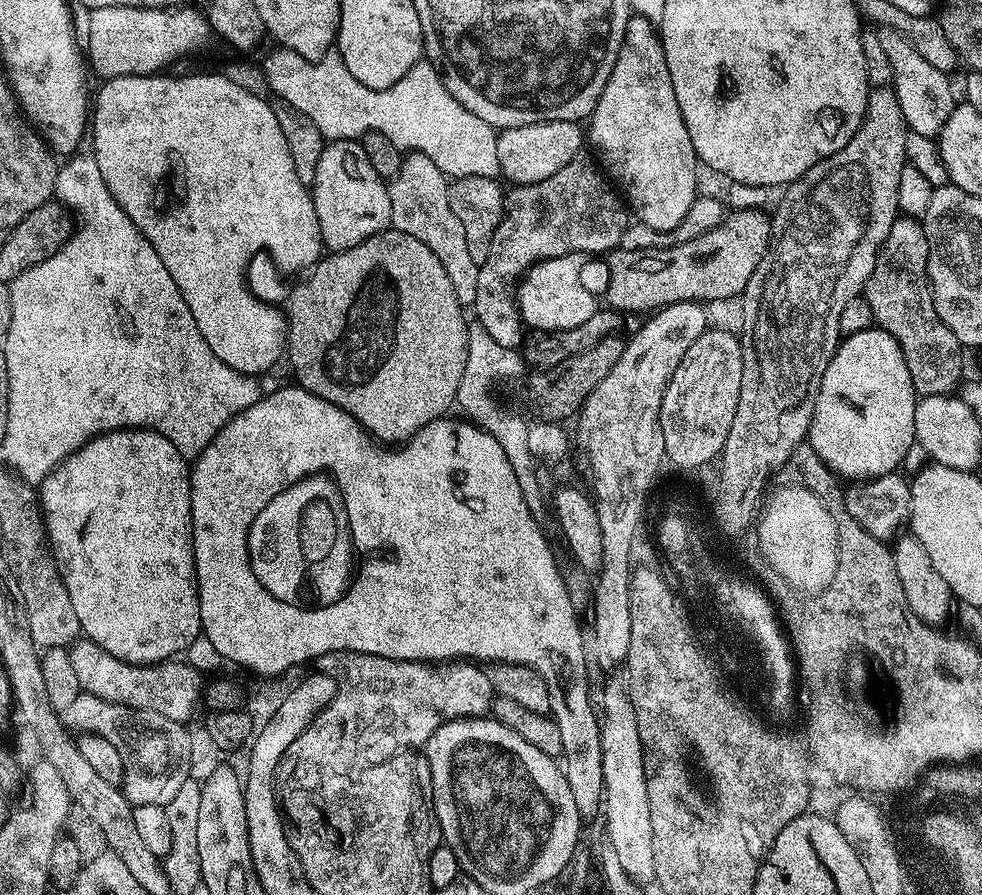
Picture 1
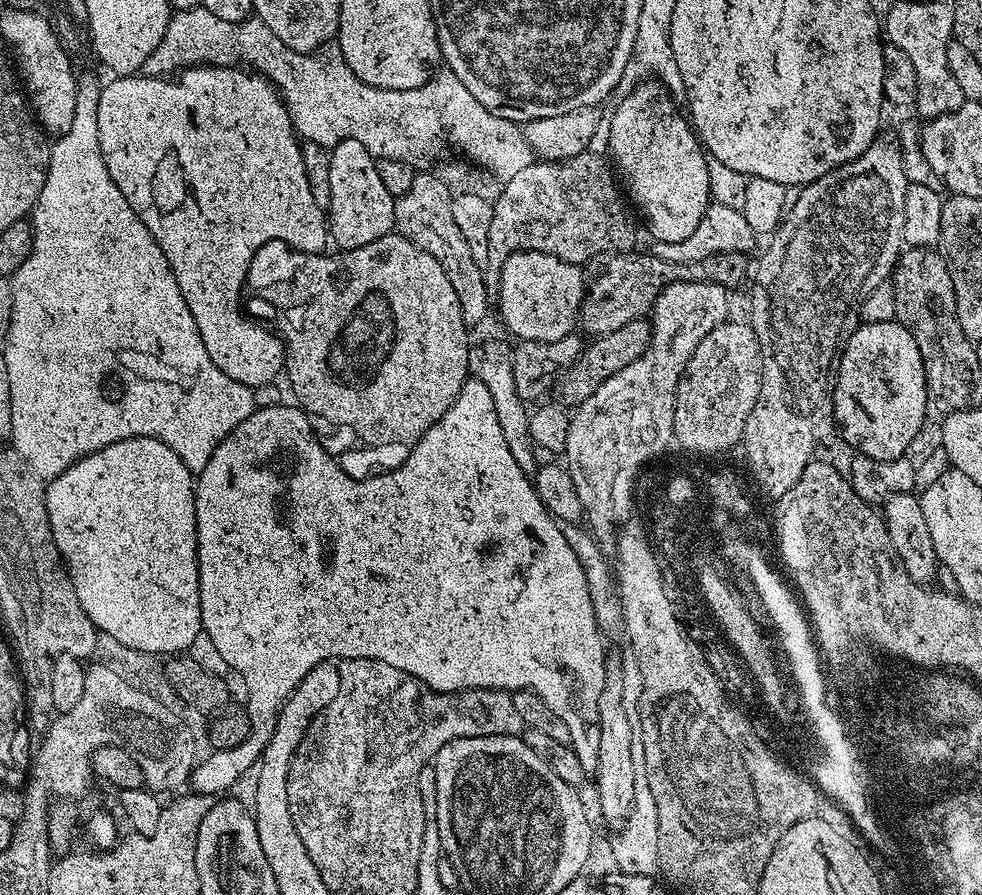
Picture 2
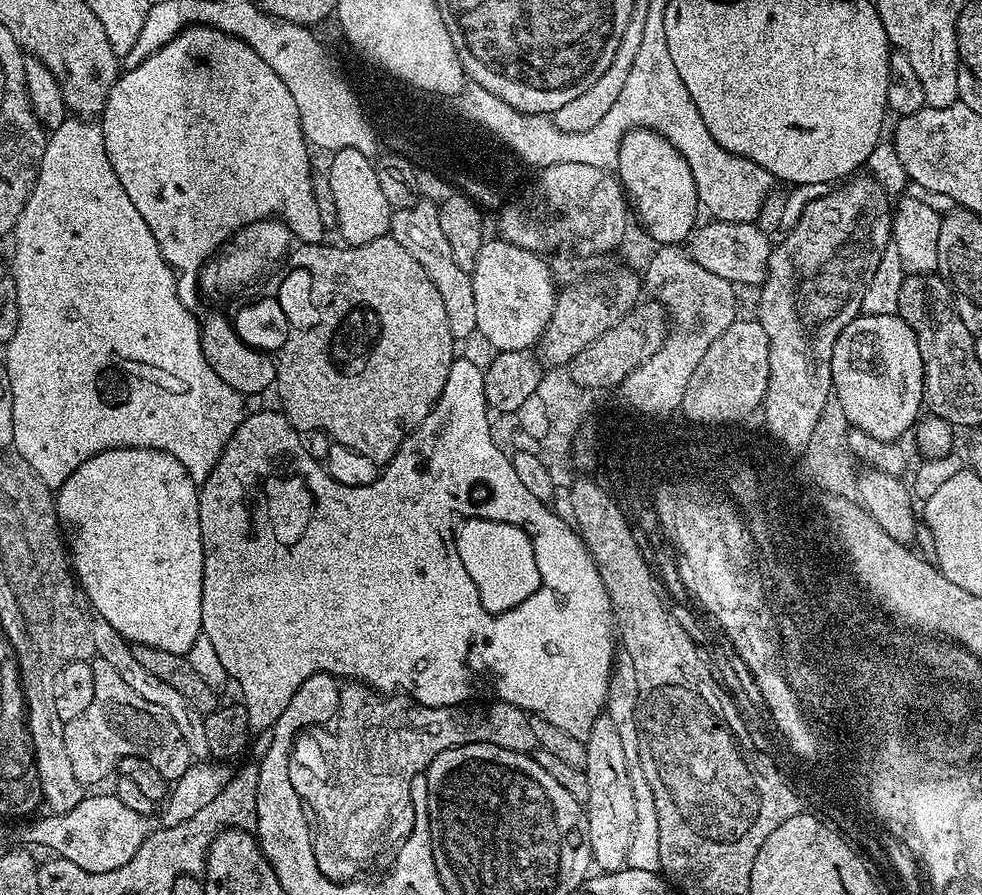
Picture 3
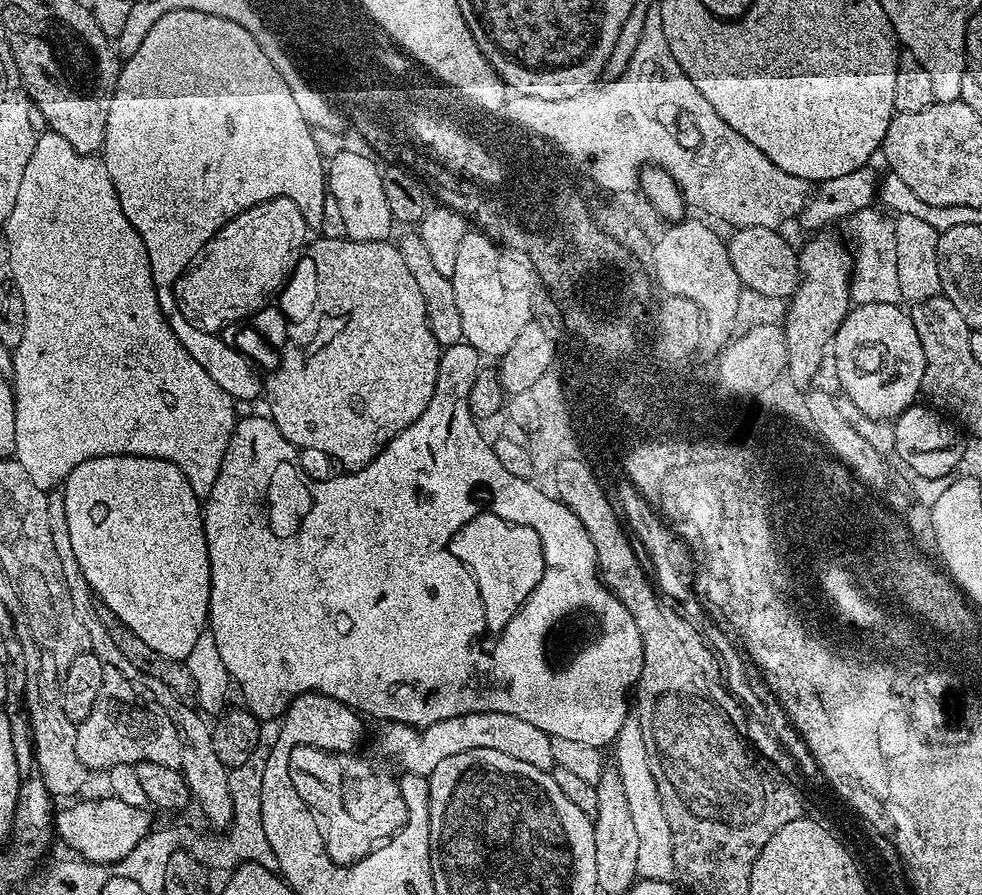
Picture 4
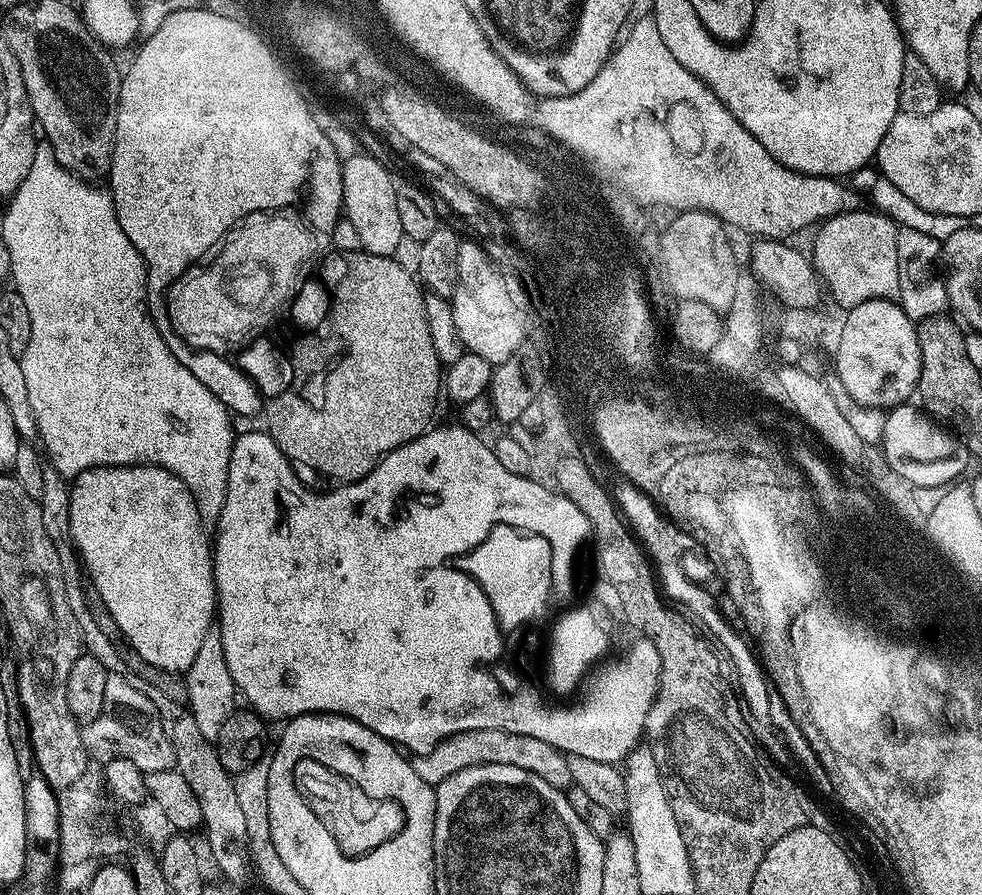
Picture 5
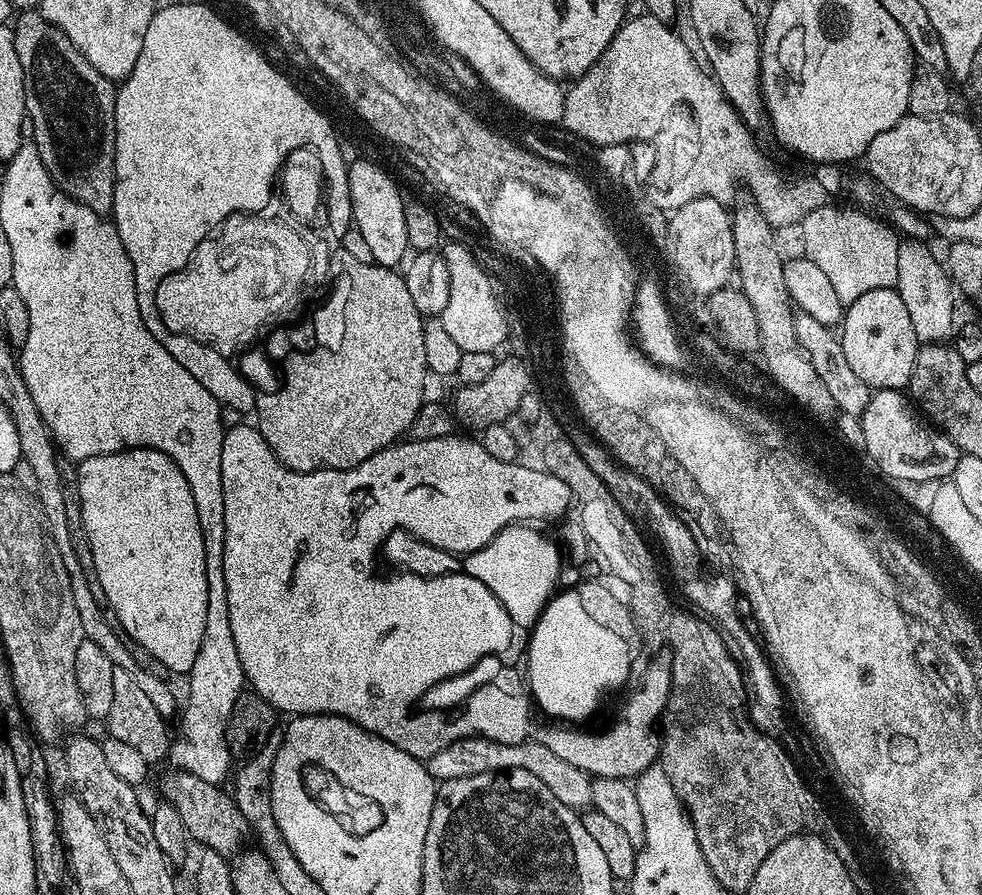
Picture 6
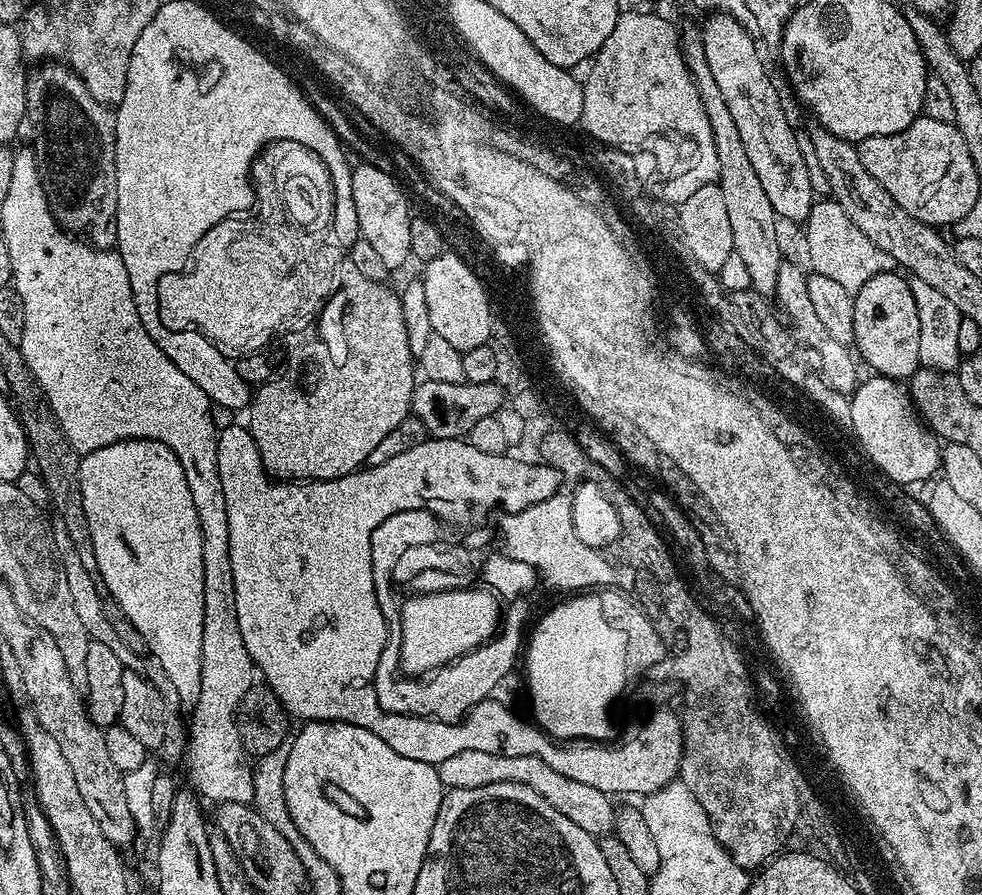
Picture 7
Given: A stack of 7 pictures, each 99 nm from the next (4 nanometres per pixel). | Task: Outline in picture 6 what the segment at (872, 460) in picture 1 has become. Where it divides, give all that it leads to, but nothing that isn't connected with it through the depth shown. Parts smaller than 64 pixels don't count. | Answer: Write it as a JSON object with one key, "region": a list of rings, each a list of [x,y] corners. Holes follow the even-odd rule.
{"region":[[[895,288],[870,290],[853,304],[847,305],[842,317],[843,328],[844,332],[839,333],[840,351],[846,354],[850,370],[854,370],[854,374],[858,374],[869,389],[907,389],[914,370],[918,341],[906,302],[902,302]]]}

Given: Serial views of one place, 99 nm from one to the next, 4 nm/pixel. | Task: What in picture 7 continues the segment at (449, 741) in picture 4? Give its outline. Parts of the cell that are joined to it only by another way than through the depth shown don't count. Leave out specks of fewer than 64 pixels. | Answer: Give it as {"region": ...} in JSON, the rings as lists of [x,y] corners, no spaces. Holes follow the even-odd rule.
{"region":[[[461,750],[446,758],[446,762],[436,765],[438,778],[444,783],[445,789],[457,788],[458,790],[474,790],[474,786],[490,786],[490,782],[518,782],[522,786],[530,786],[558,814],[566,814],[574,826],[582,826],[591,836],[600,838],[611,833],[614,828],[614,807],[610,801],[609,793],[594,790],[594,786],[585,786],[583,782],[574,782],[574,778],[566,778],[566,774],[558,774],[551,766],[546,766],[542,758],[533,756],[507,756],[486,754],[486,750]]]}

